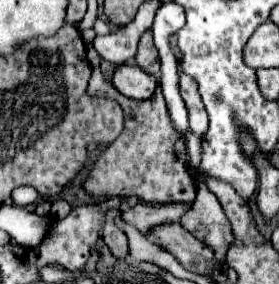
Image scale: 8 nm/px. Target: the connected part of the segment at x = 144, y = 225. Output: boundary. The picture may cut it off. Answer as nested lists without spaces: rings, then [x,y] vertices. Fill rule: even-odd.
[[[139,202],[137,206],[123,212],[123,218],[137,226],[141,234],[145,234],[147,228],[163,224],[163,222],[179,222],[179,218],[191,208],[191,204],[185,202],[169,202],[169,204],[145,204]]]

